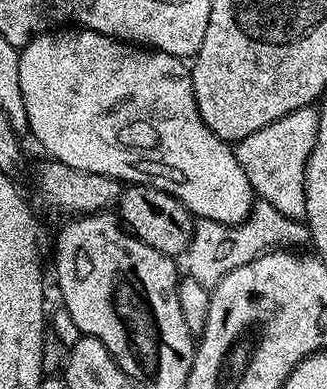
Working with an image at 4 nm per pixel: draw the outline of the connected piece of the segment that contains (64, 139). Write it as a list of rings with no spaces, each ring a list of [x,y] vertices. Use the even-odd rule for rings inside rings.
[[[67,26],[62,30],[43,32],[33,37],[19,53],[19,73],[21,74],[21,98],[25,98],[25,114],[29,114],[30,135],[47,151],[46,155],[53,160],[60,160],[65,166],[73,166],[73,170],[89,170],[89,174],[105,174],[124,185],[144,184],[150,188],[161,190],[173,198],[177,198],[191,211],[192,217],[201,220],[212,220],[222,224],[240,224],[246,220],[257,199],[251,188],[249,178],[245,178],[245,170],[241,170],[241,162],[237,162],[234,147],[228,141],[217,138],[209,126],[201,118],[197,110],[197,102],[193,94],[191,69],[178,56],[170,56],[164,52],[156,52],[146,46],[136,46],[126,40],[115,40],[100,32],[94,32],[82,26]]]

